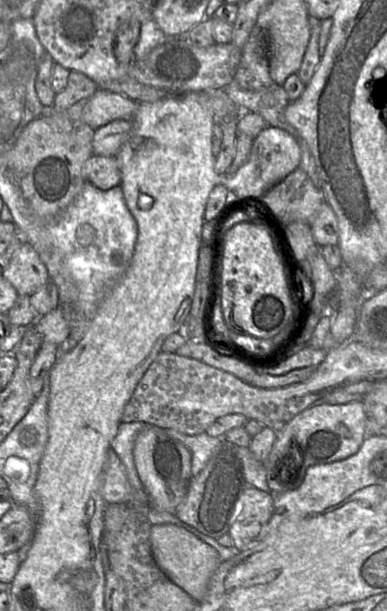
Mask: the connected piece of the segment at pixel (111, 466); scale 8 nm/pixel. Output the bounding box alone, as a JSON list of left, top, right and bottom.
[101,422,186,529]

